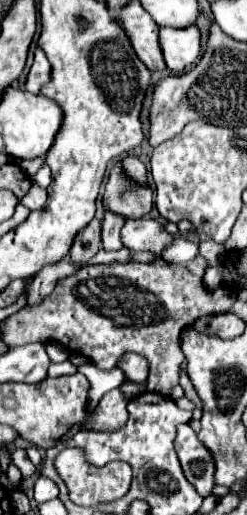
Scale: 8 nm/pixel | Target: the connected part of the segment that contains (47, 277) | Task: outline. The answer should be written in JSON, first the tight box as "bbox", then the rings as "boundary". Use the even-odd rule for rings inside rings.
{"bbox":[29,256,83,304],"boundary":[[[69,256],[63,262],[55,262],[55,266],[43,266],[43,270],[39,270],[39,274],[35,276],[35,280],[29,286],[29,304],[35,304],[35,302],[43,300],[45,296],[49,296],[57,284],[57,280],[69,278],[79,268],[83,268],[83,266],[71,266]]]}

